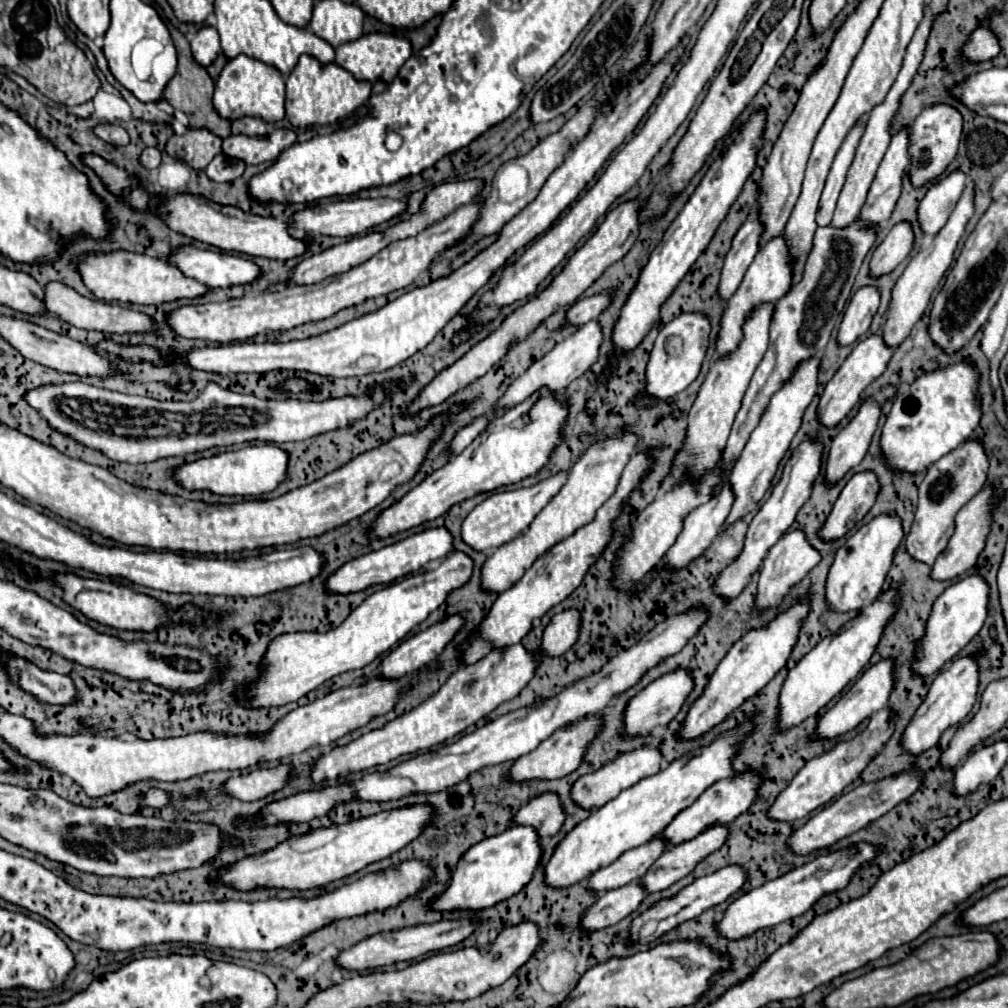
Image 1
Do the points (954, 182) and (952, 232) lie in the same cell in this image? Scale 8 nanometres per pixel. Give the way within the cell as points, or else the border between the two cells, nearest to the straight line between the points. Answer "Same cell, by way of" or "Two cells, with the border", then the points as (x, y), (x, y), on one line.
Two cells, with the border (930, 237), (936, 235), (944, 227), (950, 214), (954, 211), (958, 200), (962, 197), (965, 185), (969, 179)

